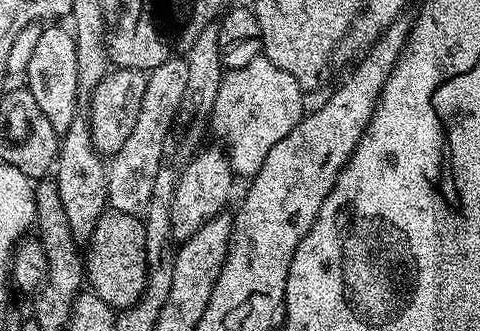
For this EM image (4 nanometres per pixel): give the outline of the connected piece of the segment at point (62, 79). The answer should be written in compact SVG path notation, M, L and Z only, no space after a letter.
M63 27L44 28L41 39L37 39L37 47L33 50L33 59L29 59L29 67L25 74L26 88L33 91L33 99L37 99L45 119L53 127L53 131L63 134L69 131L69 123L80 112L79 97L81 90L77 83L77 47L75 38Z

